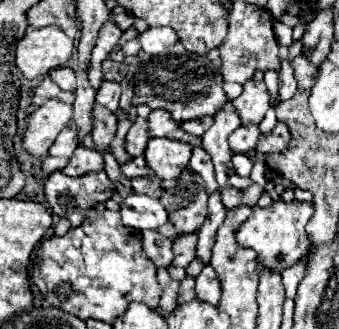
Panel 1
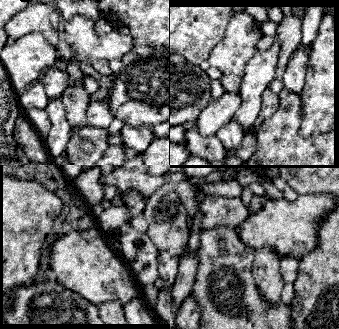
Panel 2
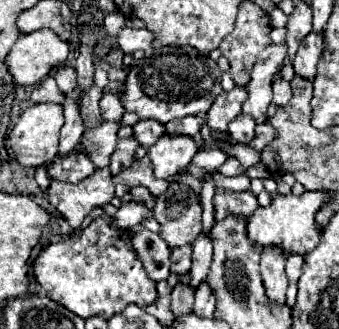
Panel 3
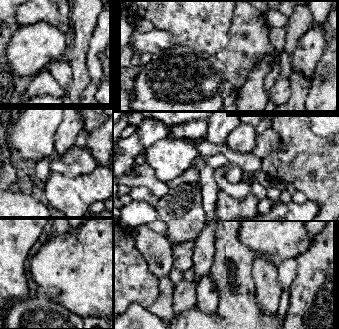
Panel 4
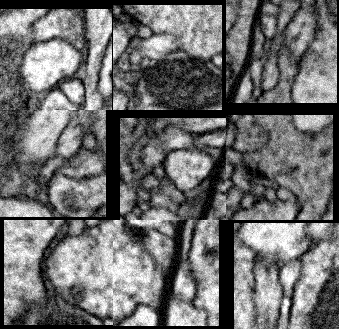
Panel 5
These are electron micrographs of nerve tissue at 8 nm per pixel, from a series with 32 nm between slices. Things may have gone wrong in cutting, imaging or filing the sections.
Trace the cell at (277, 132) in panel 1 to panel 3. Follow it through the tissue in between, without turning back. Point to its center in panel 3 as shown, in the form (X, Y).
(264, 135)

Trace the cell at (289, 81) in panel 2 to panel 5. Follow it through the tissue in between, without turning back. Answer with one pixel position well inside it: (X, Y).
(297, 37)

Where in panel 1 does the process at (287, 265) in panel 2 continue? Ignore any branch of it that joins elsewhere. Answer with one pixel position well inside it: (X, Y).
(292, 277)

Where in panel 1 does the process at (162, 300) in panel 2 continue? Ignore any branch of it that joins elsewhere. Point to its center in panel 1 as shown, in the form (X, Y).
(186, 292)

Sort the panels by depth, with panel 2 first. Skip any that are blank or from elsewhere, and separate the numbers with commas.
2, 3, 4, 5, 1

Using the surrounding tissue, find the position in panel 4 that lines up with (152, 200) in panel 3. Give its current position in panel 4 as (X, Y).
(153, 203)

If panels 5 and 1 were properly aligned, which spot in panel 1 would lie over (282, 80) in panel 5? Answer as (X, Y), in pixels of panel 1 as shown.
(299, 91)

